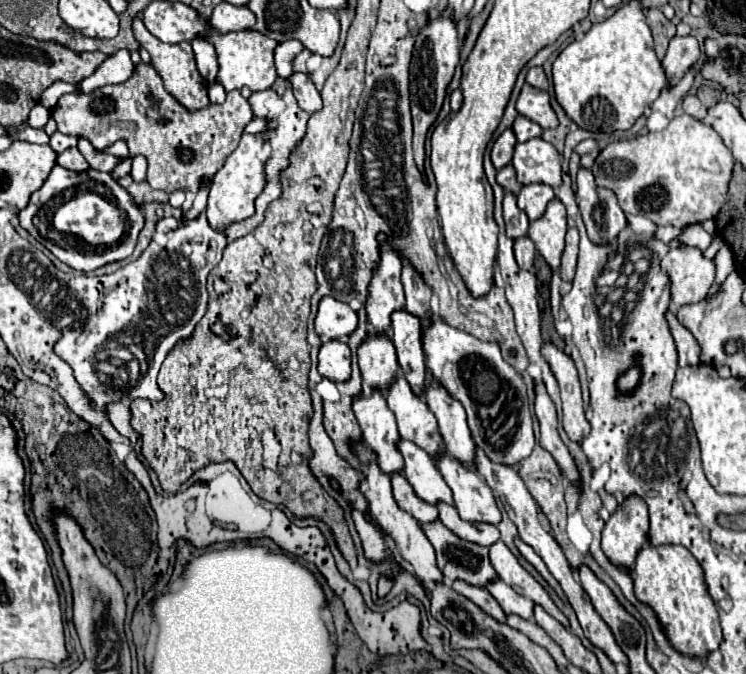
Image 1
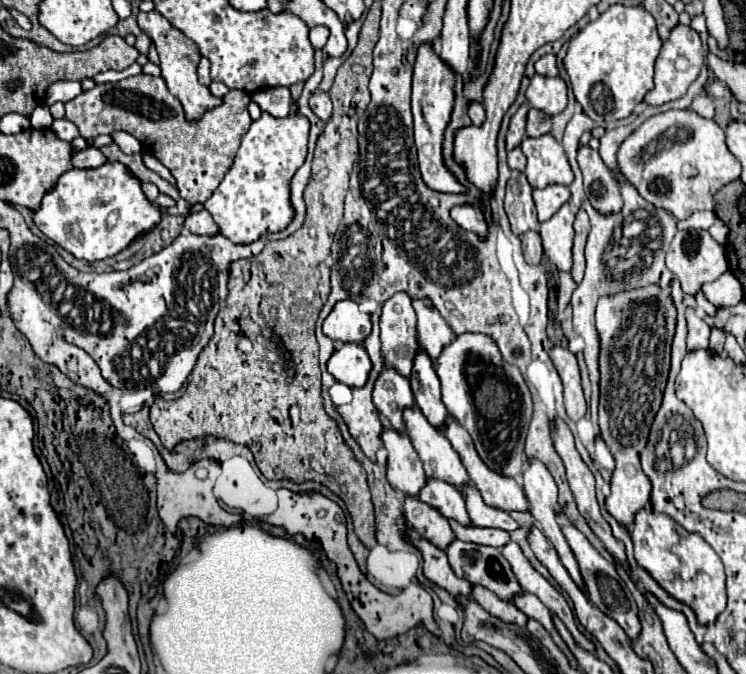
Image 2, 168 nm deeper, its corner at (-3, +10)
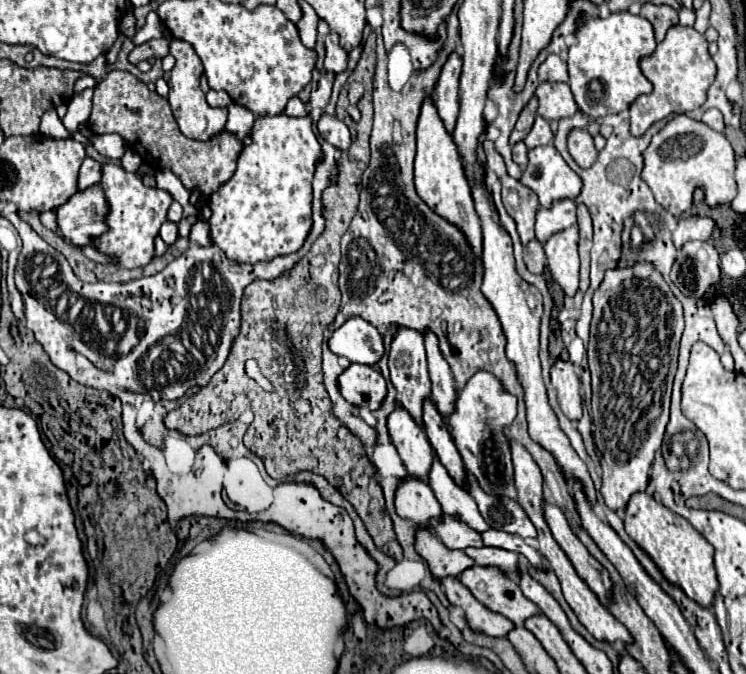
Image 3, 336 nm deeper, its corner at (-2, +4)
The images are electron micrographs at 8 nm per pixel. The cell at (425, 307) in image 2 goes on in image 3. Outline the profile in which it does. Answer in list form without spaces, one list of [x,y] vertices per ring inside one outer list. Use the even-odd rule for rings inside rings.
[[[426,331],[424,343],[426,343],[426,353],[428,353],[428,371],[430,371],[430,379],[432,379],[432,401],[438,409],[438,413],[442,415],[444,423],[448,425],[448,419],[454,413],[454,403],[456,403],[452,371],[450,371],[448,363],[444,363],[444,357],[440,355],[436,335]]]

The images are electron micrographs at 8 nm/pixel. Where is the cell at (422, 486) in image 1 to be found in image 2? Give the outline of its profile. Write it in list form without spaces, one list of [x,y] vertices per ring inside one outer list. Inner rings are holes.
[[[427,477],[425,485],[421,487],[419,495],[417,495],[423,503],[429,503],[433,507],[439,509],[441,515],[445,515],[447,519],[457,519],[463,525],[469,525],[469,515],[465,509],[465,499],[463,495],[449,485],[447,481],[435,479],[435,477]]]

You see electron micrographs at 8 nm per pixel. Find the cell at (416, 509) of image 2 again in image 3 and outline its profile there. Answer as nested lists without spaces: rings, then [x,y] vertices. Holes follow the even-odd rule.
[[[416,529],[416,551],[428,563],[432,577],[438,581],[444,577],[458,579],[462,571],[474,567],[474,561],[464,551],[448,551],[432,531]]]

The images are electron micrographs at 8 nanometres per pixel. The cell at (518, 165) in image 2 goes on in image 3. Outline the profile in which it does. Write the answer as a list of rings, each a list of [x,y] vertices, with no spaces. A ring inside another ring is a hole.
[[[518,141],[514,147],[512,147],[512,159],[524,169],[526,167],[526,163],[528,163],[528,147],[522,143],[522,141]]]

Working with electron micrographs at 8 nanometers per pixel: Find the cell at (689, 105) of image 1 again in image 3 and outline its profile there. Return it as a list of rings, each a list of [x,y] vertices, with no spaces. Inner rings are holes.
[[[708,109],[704,115],[702,115],[702,121],[708,125],[708,127],[712,127],[712,129],[716,129],[716,131],[724,131],[724,119],[722,119],[722,113],[718,111],[718,109]]]

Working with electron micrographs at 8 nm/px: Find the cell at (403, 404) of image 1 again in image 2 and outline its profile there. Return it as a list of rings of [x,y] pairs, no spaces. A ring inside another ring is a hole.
[[[417,405],[403,409],[403,421],[407,435],[423,461],[427,477],[449,481],[457,489],[463,483],[469,483],[469,475],[461,465],[459,453],[453,449],[441,427],[431,425]]]

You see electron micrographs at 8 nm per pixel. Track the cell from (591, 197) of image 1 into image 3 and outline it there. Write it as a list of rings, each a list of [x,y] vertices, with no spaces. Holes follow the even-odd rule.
[[[570,129],[570,133],[568,133],[568,151],[570,151],[572,159],[582,169],[588,169],[598,157],[592,135],[586,129]]]

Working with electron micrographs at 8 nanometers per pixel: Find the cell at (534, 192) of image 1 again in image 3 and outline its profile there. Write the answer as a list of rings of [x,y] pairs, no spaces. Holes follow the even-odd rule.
[[[564,199],[564,203],[556,203],[552,211],[540,209],[536,213],[536,239],[540,243],[546,243],[552,235],[572,227],[576,223],[576,205],[570,199]]]

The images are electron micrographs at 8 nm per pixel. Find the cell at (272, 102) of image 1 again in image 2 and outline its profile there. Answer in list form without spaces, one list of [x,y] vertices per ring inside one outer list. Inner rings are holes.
[[[316,26],[309,29],[309,40],[314,49],[322,49],[327,42],[329,30],[324,26]]]

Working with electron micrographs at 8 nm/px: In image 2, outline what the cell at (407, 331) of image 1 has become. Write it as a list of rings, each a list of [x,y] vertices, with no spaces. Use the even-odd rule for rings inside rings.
[[[421,347],[415,353],[413,369],[411,369],[409,379],[411,379],[411,387],[413,387],[417,407],[423,411],[423,415],[433,425],[443,427],[443,423],[447,419],[447,409],[445,409],[443,401],[441,401],[439,381],[437,381],[437,373],[433,369],[433,361]]]

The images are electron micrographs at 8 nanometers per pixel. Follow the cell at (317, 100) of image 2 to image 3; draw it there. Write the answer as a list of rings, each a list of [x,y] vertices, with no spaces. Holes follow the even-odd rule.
[[[322,115],[322,119],[318,121],[318,131],[320,131],[324,141],[328,141],[330,145],[334,145],[340,151],[348,151],[352,145],[350,131],[338,117]]]

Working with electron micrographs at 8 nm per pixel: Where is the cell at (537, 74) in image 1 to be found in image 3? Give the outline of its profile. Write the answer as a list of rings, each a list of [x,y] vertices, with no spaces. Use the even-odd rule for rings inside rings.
[[[548,55],[538,69],[540,81],[568,81],[566,63],[558,55]]]

